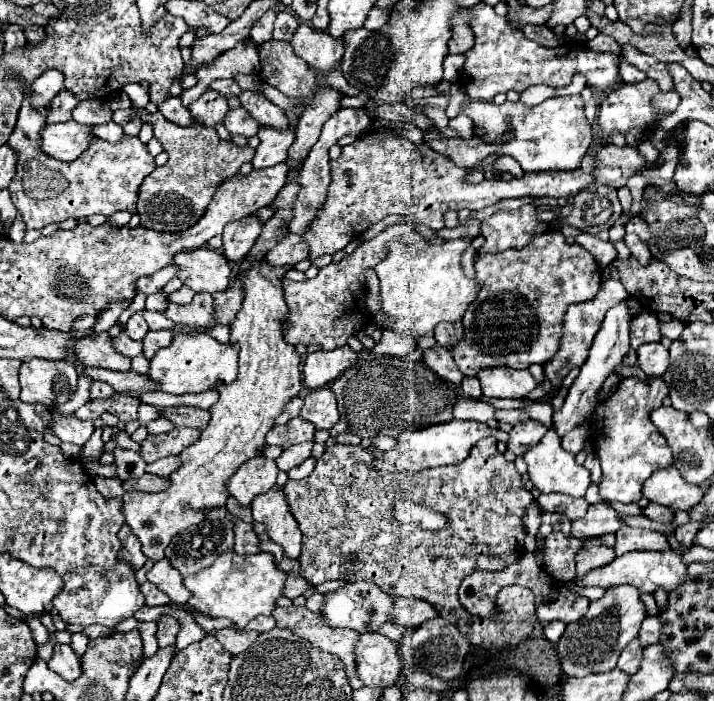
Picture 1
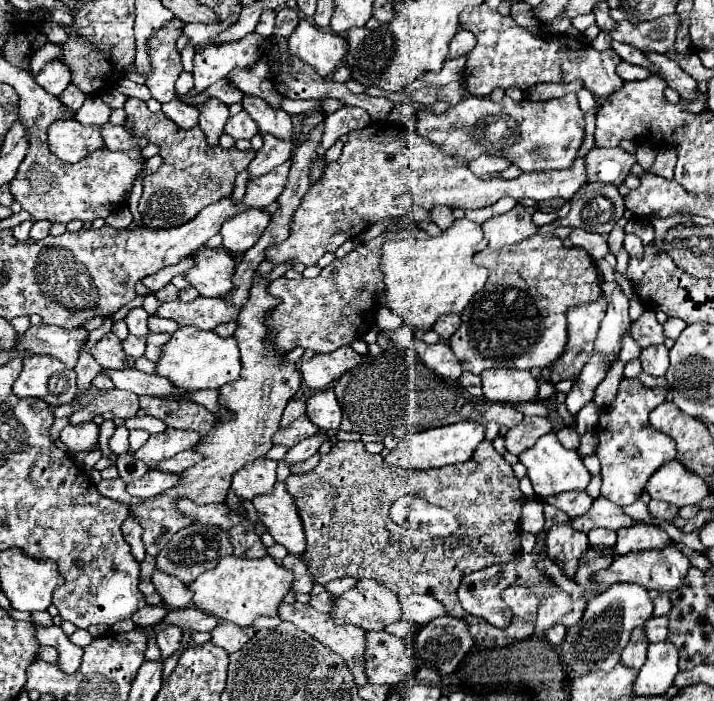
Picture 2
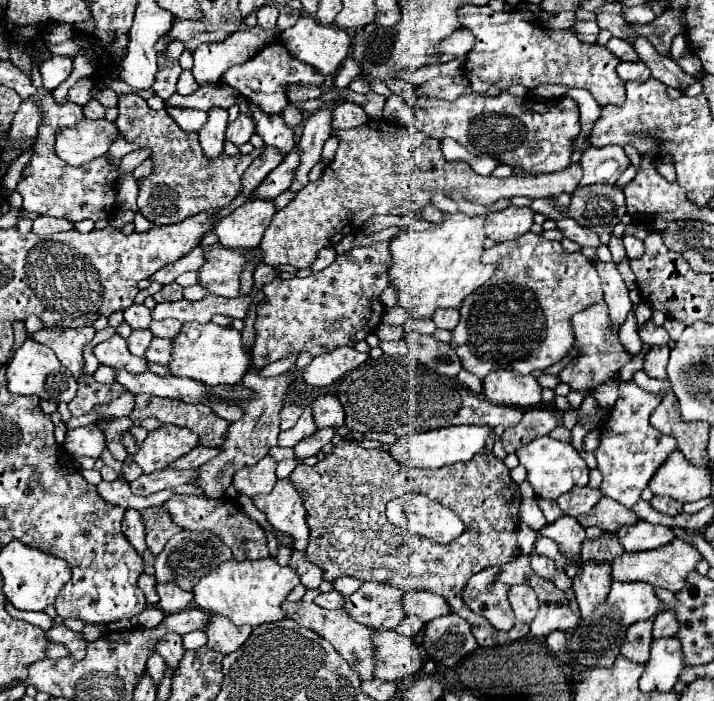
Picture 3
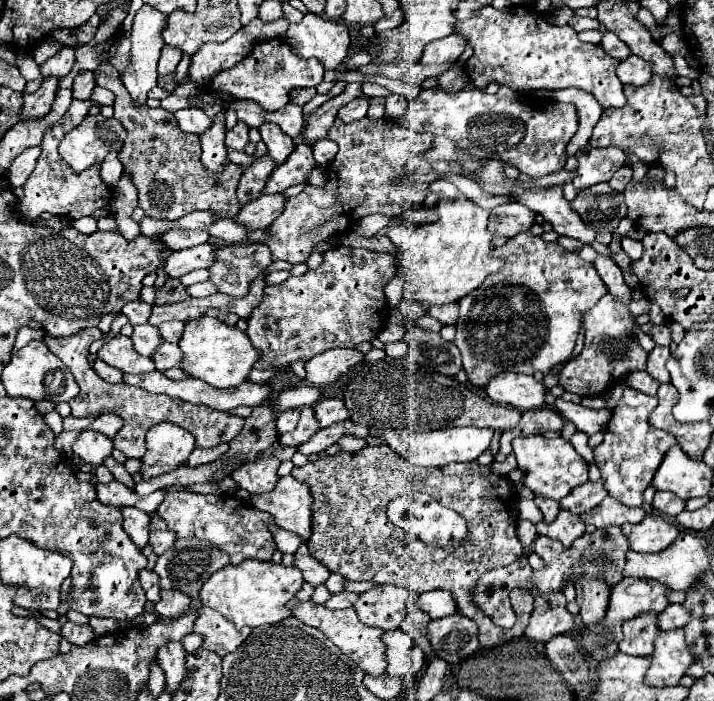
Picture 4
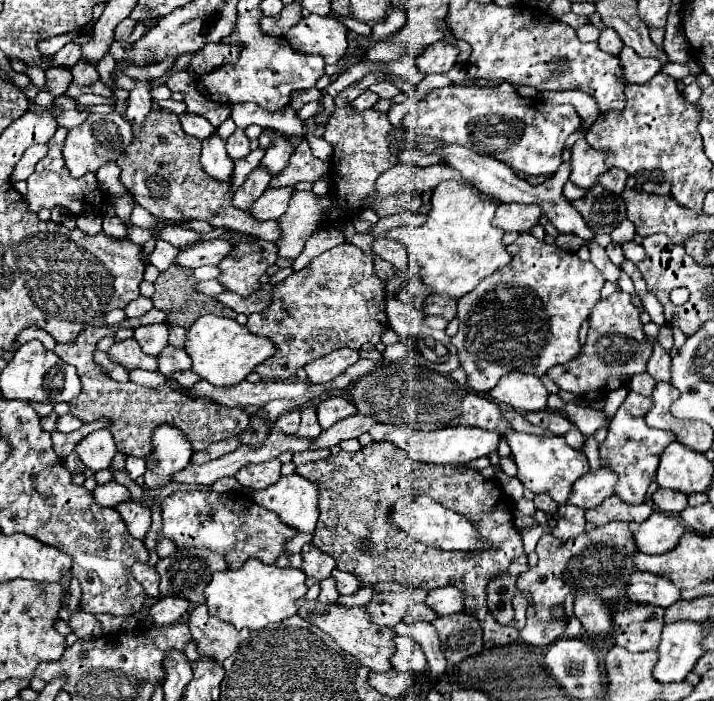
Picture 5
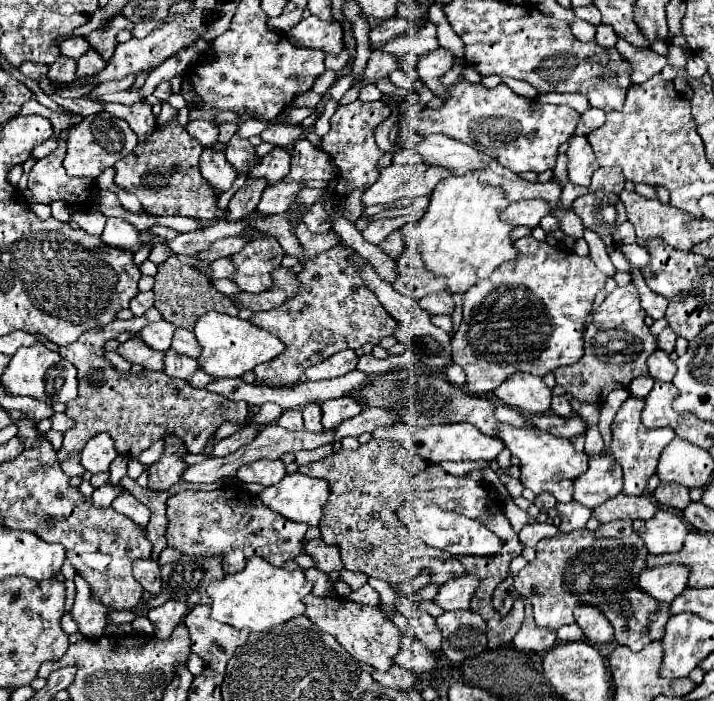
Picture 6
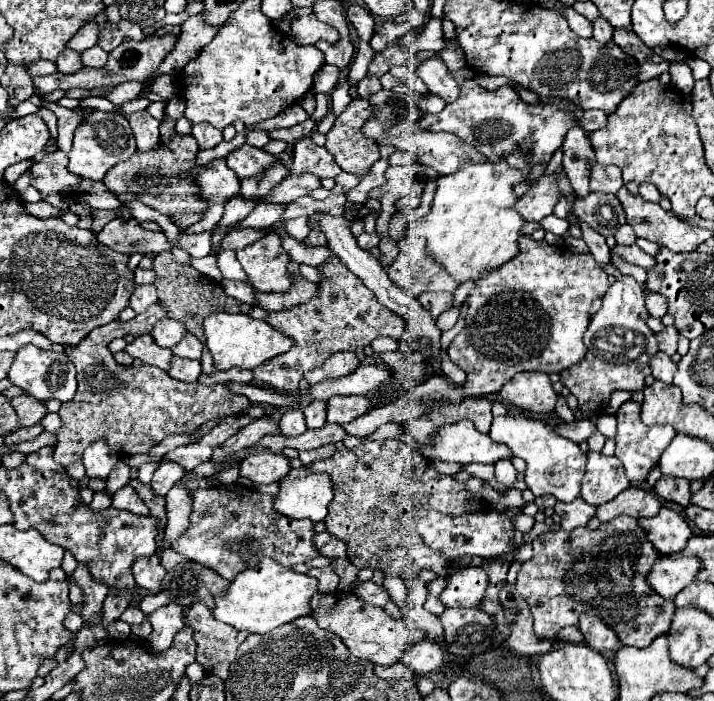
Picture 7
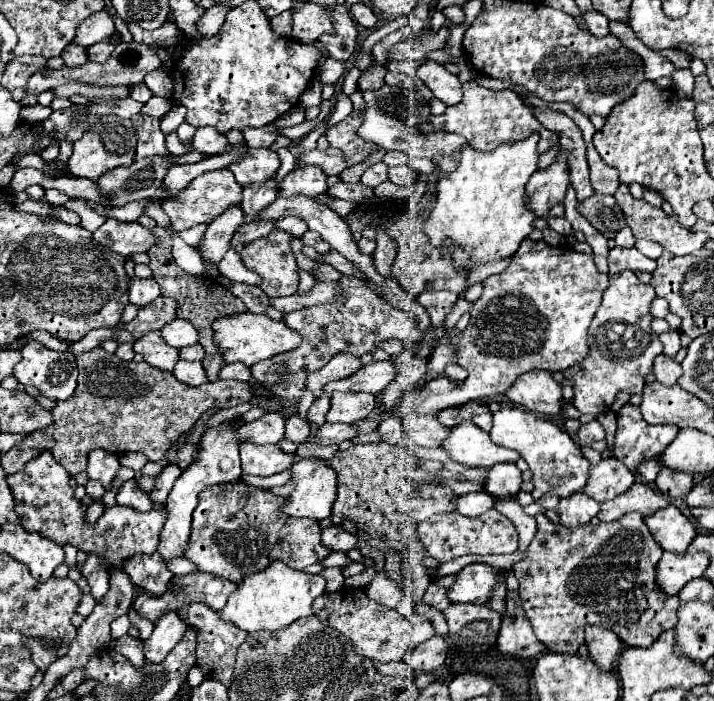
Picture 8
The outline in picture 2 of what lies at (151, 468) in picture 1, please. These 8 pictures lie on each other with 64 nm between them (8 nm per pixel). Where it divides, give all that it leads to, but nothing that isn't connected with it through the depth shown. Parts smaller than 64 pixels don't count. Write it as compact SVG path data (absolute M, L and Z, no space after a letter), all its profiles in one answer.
M186 450L186 452L180 452L176 454L172 460L164 460L164 464L160 464L158 470L164 470L164 472L184 472L188 468L192 468L194 464L198 464L200 460L204 460L204 456L196 450Z

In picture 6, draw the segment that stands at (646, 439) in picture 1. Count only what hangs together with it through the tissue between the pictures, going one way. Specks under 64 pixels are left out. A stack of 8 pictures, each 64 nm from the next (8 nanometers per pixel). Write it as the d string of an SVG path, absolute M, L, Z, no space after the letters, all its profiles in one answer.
M630 396L618 410L614 422L612 422L612 456L622 464L624 470L624 494L642 494L646 490L646 484L650 476L656 472L658 458L662 450L672 442L676 436L672 428L646 428L640 422L640 412L644 408L644 399Z

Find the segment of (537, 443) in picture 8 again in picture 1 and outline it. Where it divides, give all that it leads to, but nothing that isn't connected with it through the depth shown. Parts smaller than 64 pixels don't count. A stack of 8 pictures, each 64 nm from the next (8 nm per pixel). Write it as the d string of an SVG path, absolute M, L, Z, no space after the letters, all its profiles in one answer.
M550 428L544 434L544 438L524 454L524 462L528 464L528 476L534 488L540 490L542 494L560 492L570 496L584 496L586 488L590 486L590 472L584 466L578 466L576 458L560 446L560 436L556 434L554 428Z

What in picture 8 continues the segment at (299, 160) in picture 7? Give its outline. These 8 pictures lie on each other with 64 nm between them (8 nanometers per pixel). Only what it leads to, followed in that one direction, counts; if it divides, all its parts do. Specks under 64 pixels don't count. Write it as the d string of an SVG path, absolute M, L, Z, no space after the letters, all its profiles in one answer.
M328 148L328 152L320 152L320 150L314 150L310 154L304 154L300 158L300 166L308 166L308 164L320 164L320 168L324 168L324 172L330 176L330 174L340 174L344 168L348 168L348 162L346 162L346 156L340 148Z

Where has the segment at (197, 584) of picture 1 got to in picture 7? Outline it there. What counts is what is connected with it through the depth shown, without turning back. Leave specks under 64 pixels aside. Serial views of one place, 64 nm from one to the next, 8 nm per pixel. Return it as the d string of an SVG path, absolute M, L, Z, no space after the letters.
M260 560L256 568L248 568L232 580L224 598L216 598L216 620L236 630L268 634L270 630L310 614L310 598L318 594L318 580L280 566L276 560Z

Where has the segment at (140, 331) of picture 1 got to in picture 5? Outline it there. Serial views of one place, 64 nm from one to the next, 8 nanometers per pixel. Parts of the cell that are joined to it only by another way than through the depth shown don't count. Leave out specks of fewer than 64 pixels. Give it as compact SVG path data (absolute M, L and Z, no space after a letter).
M138 296L138 298L132 300L132 302L128 304L128 308L124 308L124 310L126 310L128 318L138 318L138 316L146 314L148 310L152 310L152 300L146 298L146 296Z

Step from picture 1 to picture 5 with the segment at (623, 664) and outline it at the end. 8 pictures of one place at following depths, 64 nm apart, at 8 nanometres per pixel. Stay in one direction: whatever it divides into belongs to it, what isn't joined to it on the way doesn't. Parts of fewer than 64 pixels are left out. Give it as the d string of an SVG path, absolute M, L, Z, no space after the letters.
M608 522L604 526L596 526L592 532L582 532L570 540L558 540L552 534L546 534L538 540L536 554L538 564L530 566L516 580L516 588L520 594L528 596L534 602L536 614L544 622L560 620L568 622L568 616L556 618L554 610L564 608L564 600L568 594L592 592L602 598L602 602L610 610L610 618L616 630L616 644L630 652L644 652L650 648L658 648L662 628L664 628L664 608L652 604L638 604L626 596L628 580L634 574L634 556L638 554L638 546L628 528L628 522Z

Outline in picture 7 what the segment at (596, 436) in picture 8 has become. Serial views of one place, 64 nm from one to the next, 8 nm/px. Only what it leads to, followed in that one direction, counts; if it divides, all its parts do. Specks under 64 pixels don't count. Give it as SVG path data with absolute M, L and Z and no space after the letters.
M576 420L574 424L560 424L560 426L554 426L556 432L560 432L562 436L566 436L568 440L580 444L580 442L586 442L594 432L596 432L596 424L592 420Z

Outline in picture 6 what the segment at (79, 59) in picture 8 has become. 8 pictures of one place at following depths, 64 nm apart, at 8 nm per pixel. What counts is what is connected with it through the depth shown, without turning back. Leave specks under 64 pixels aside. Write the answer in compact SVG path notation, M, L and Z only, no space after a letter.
M58 56L58 60L50 66L50 72L48 72L48 78L50 80L58 80L62 84L66 82L72 82L76 78L76 60L74 58L68 58L68 56Z

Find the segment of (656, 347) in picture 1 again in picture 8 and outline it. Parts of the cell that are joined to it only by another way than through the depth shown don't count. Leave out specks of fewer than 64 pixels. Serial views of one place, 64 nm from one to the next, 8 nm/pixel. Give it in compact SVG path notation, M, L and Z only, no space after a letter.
M660 354L654 360L654 376L660 384L676 386L678 380L680 380L680 374L682 374L682 366L674 358L668 358L668 356Z

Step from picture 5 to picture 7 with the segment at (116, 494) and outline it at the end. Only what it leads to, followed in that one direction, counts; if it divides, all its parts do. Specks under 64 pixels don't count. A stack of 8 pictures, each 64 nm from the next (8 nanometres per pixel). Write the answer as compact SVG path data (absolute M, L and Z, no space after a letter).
M106 492L94 494L94 500L90 502L90 508L92 508L92 512L102 512L102 510L110 508L110 496Z

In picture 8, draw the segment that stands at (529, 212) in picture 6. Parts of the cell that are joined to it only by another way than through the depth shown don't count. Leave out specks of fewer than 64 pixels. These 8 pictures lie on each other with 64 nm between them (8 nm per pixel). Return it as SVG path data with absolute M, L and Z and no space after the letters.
M560 150L554 164L544 170L532 174L528 180L528 192L532 192L532 208L536 208L536 216L548 216L548 210L562 202L566 190L570 186L570 172L568 172L568 156L570 150Z

